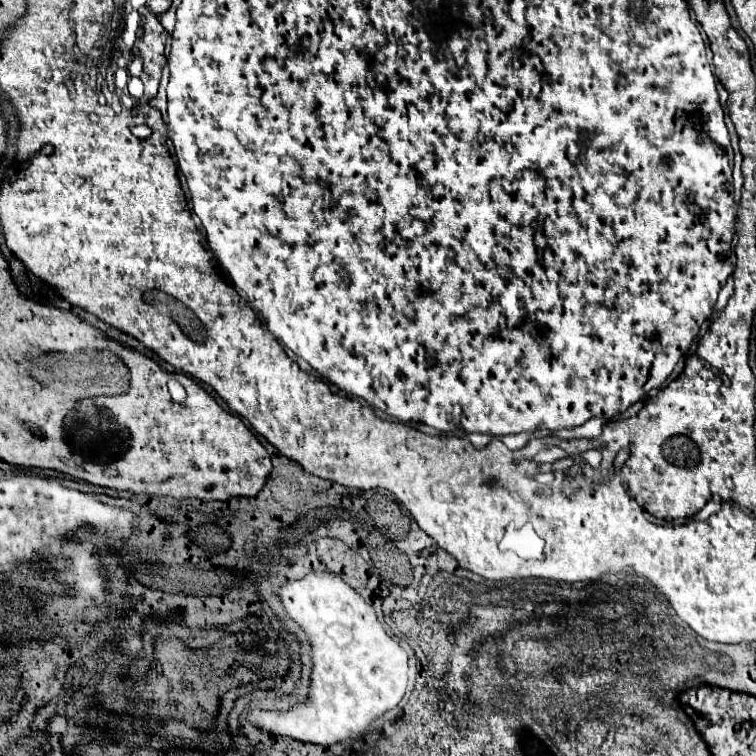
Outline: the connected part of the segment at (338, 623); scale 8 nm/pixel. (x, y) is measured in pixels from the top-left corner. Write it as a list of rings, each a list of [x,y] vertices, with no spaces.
[[[310,571],[304,579],[284,583],[280,599],[310,639],[310,691],[306,701],[290,705],[288,711],[254,707],[248,721],[272,735],[326,747],[362,737],[378,717],[400,703],[402,687],[406,691],[408,685],[408,651],[384,629],[374,607],[332,571]]]

